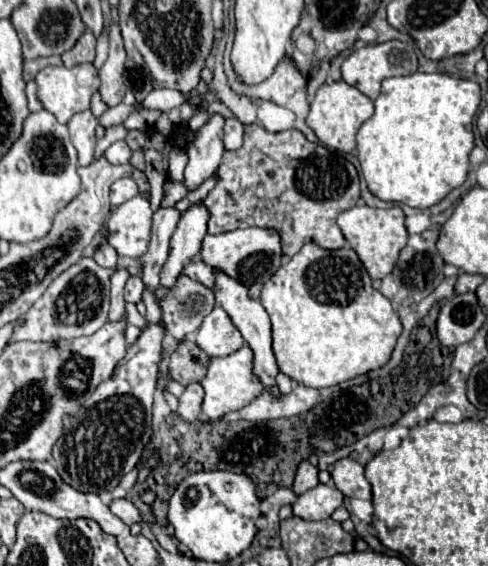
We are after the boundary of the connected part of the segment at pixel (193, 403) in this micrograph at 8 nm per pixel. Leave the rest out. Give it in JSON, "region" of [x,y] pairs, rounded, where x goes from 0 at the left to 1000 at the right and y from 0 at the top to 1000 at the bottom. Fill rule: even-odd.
{"region":[[[385,678],[377,696],[369,700],[369,717],[365,717],[365,731],[381,742],[381,746],[402,746],[414,731],[414,703],[418,703],[418,689],[410,678]]]}

